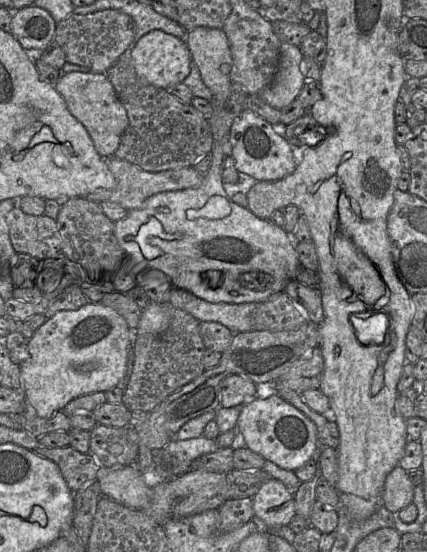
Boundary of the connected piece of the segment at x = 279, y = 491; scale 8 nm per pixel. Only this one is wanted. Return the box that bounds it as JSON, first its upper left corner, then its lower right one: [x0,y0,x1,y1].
[252,478,296,526]

